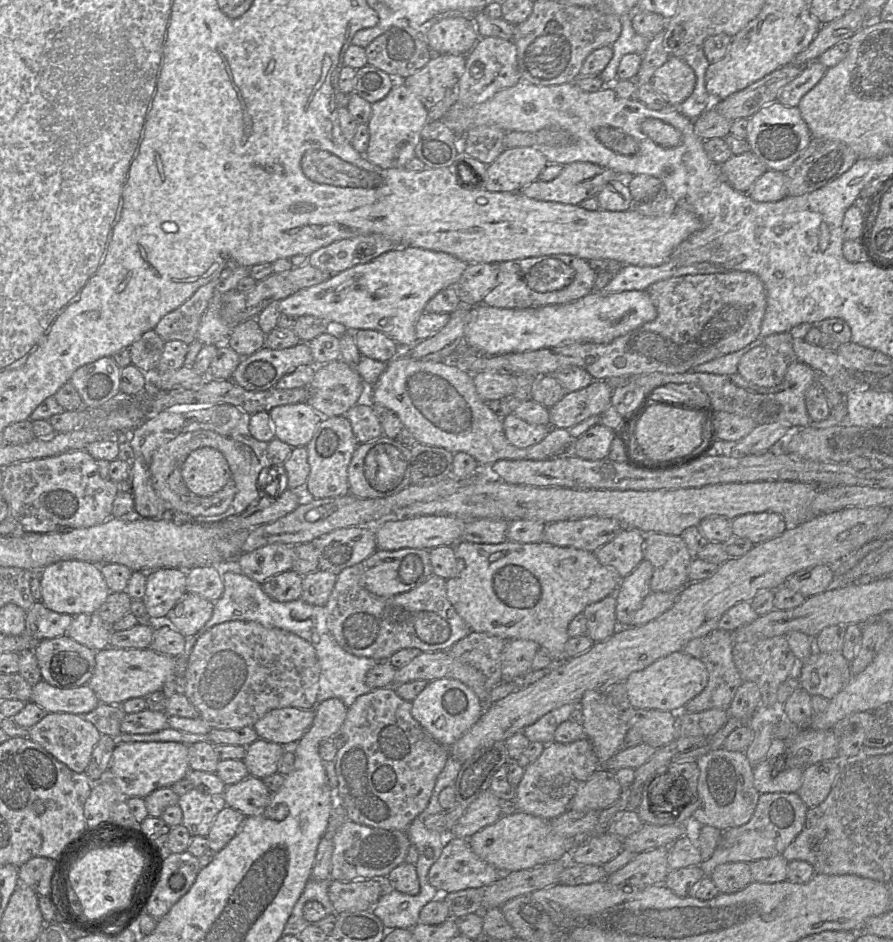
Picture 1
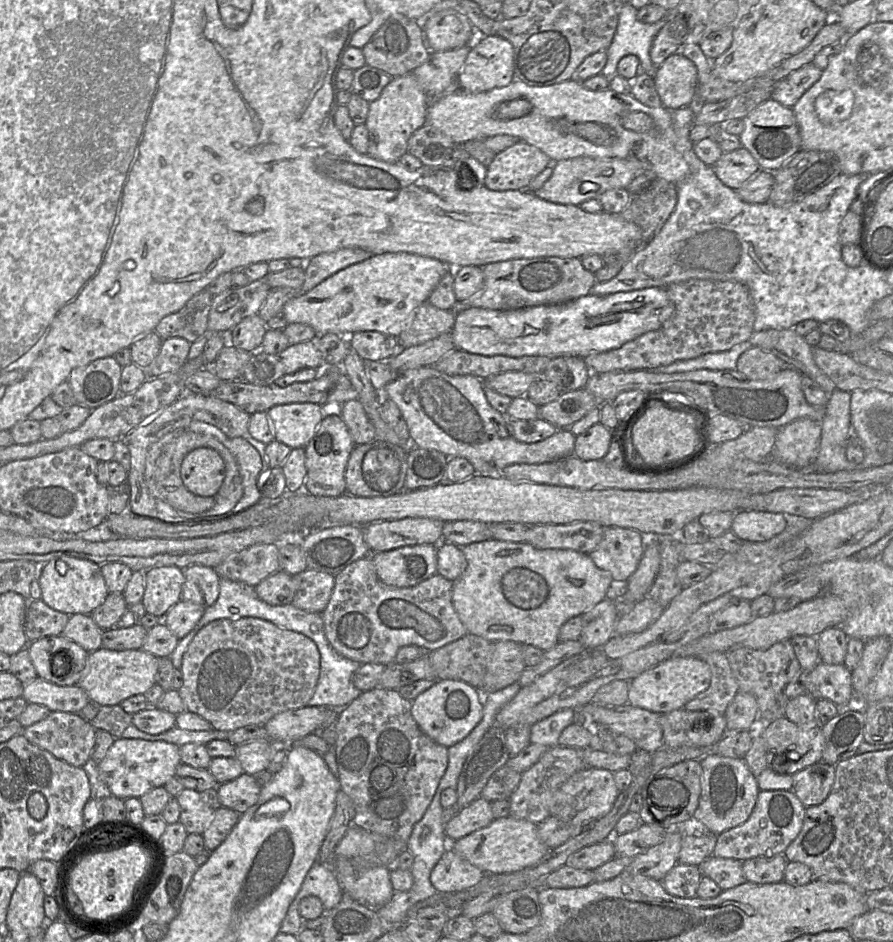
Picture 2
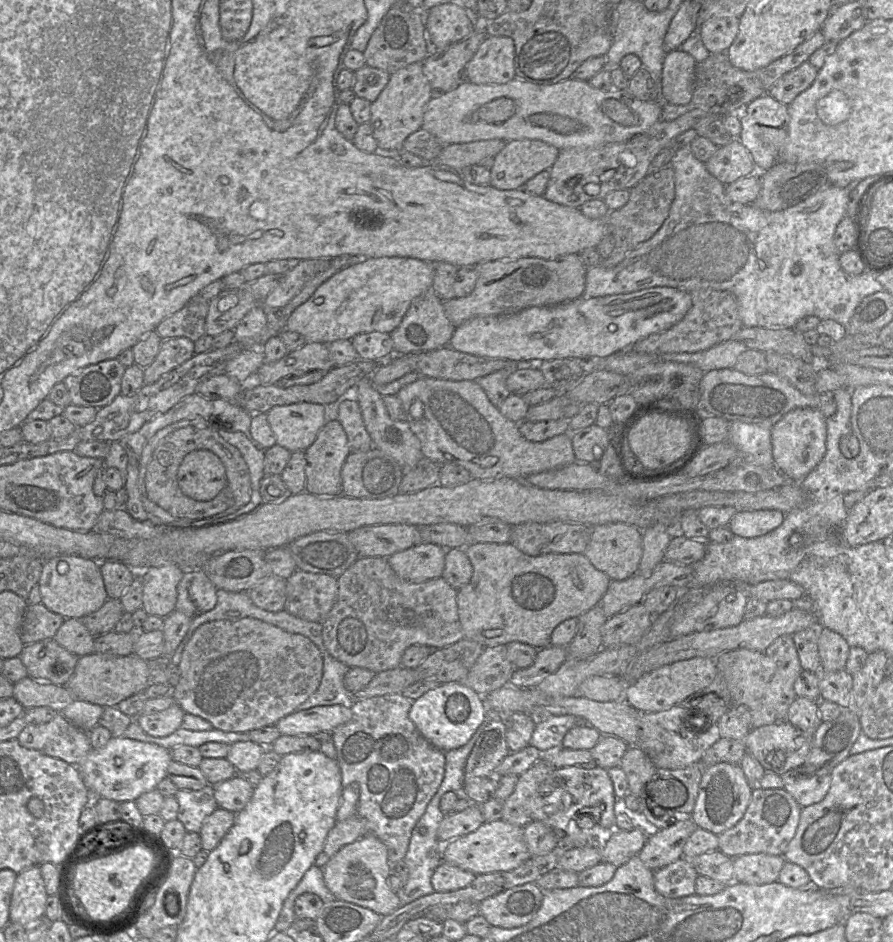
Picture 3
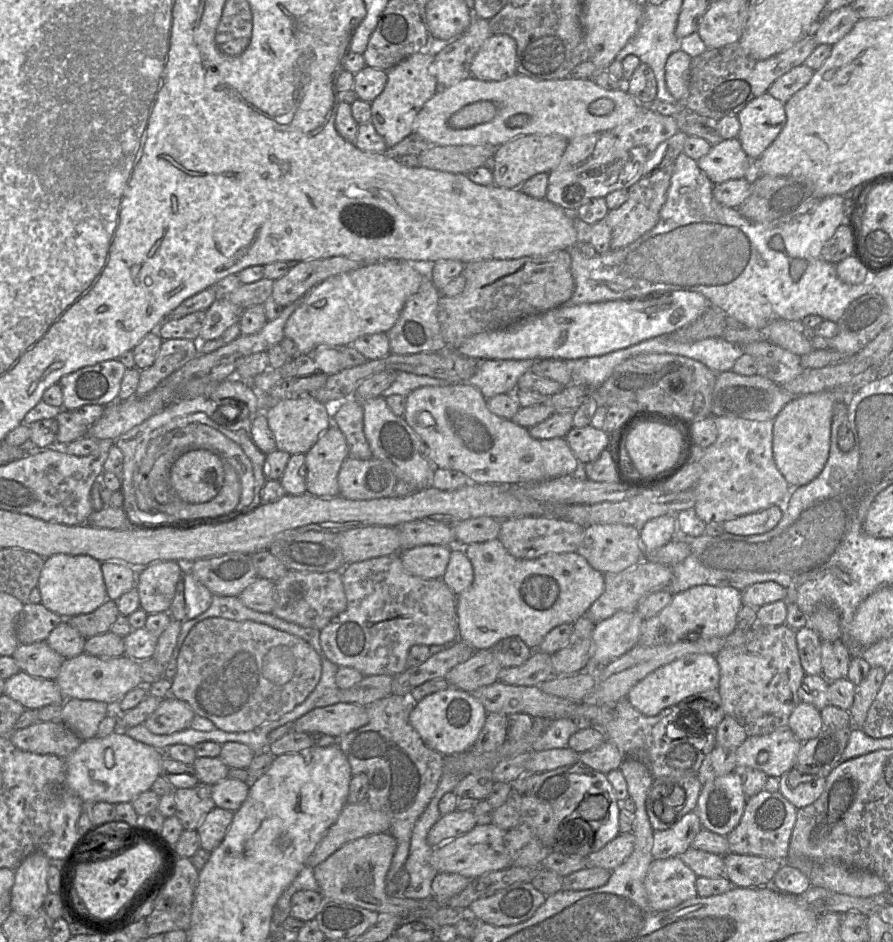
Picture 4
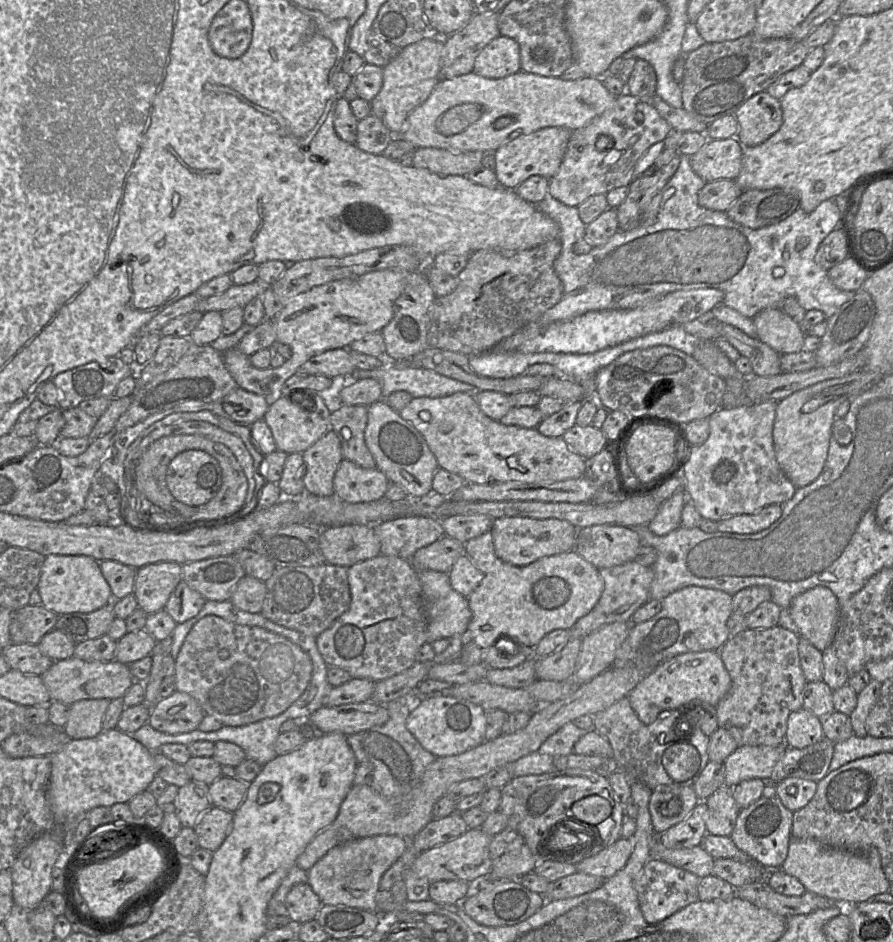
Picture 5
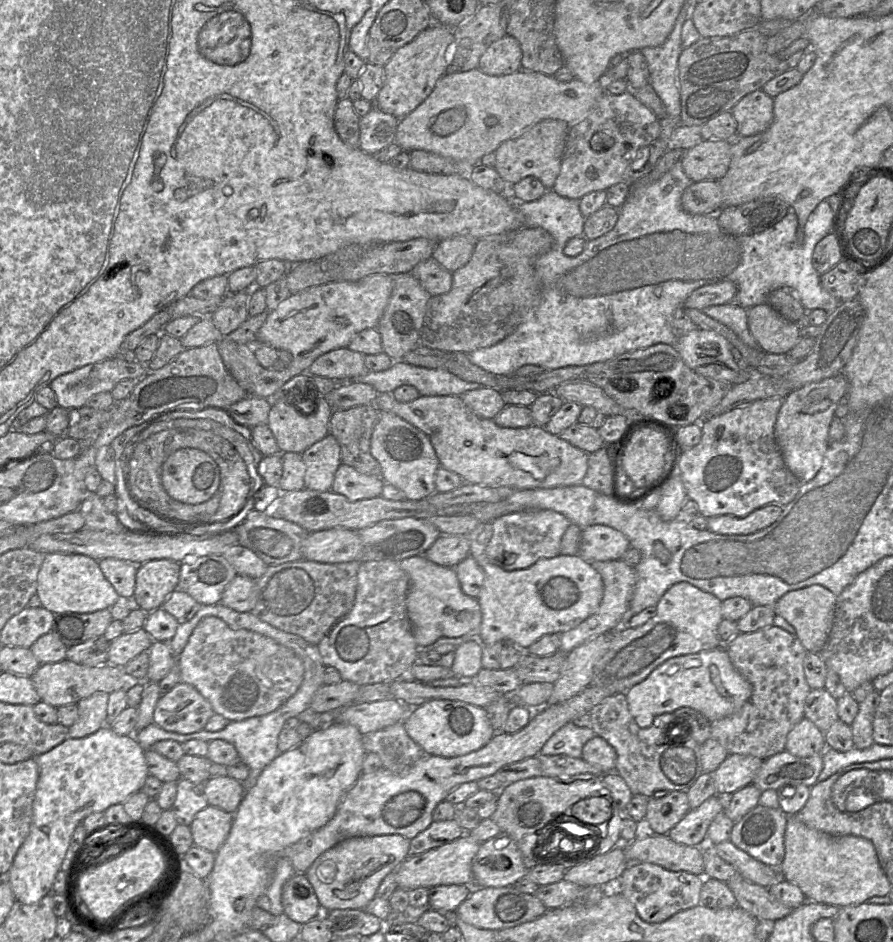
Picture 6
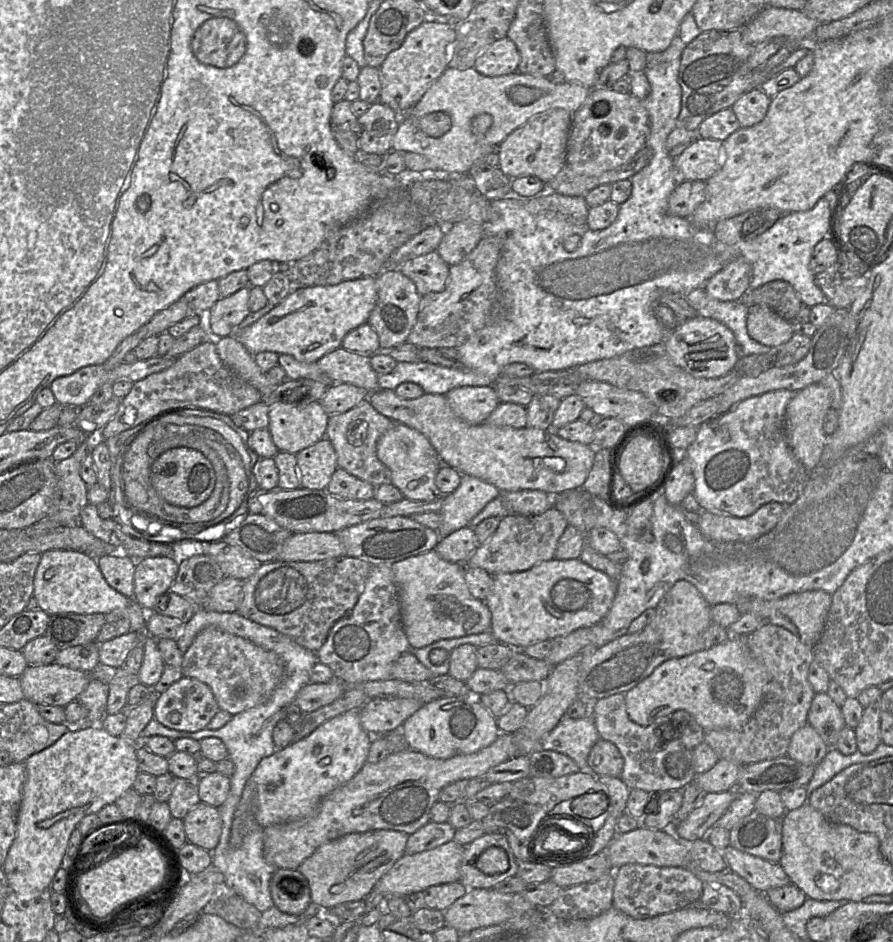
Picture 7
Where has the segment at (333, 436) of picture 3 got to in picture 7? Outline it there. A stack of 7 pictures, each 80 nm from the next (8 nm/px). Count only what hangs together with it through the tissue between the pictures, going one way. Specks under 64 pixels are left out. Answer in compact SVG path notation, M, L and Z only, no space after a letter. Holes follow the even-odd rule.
M322 438L296 454L300 486L305 489L324 490L337 465L337 454L328 438Z

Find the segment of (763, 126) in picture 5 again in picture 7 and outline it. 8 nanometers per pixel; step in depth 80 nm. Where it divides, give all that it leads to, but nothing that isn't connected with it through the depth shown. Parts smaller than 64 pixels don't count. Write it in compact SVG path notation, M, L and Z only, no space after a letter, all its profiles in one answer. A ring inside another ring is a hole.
M754 88L742 94L731 106L740 127L748 128L761 122L771 102L760 88Z

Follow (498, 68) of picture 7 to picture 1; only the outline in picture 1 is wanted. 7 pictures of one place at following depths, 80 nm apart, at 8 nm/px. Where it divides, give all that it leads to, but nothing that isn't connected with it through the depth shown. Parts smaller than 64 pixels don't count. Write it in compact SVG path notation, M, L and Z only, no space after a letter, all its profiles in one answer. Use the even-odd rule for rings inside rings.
M481 37L466 55L465 69L459 80L457 103L467 108L482 104L497 92L516 85L520 80L514 42L496 37Z

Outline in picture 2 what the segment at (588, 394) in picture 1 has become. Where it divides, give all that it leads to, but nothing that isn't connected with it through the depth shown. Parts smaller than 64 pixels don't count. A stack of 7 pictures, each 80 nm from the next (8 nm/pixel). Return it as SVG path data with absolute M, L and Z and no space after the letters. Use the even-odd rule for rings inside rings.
M584 387L562 393L555 401L540 406L539 418L558 429L569 428L601 402Z

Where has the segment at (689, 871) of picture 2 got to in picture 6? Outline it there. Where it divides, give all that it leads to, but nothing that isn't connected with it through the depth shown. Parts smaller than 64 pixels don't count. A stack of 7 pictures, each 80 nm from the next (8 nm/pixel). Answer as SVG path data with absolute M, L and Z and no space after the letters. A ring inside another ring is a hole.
M630 863L616 881L616 889L634 905L643 921L661 923L700 904L703 878L685 871L669 871L652 863Z

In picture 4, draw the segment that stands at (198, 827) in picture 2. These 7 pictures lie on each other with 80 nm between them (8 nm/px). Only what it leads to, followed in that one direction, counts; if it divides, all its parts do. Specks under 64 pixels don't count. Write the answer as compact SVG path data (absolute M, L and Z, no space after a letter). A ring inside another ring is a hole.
M199 782L191 788L175 789L175 816L184 830L195 830L203 818L215 807L211 785Z

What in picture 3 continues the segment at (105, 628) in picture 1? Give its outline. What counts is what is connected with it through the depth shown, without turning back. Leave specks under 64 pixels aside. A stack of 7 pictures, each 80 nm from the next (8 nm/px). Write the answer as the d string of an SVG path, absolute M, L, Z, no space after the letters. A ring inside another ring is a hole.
M66 618L53 639L76 656L94 653L94 636L80 619Z

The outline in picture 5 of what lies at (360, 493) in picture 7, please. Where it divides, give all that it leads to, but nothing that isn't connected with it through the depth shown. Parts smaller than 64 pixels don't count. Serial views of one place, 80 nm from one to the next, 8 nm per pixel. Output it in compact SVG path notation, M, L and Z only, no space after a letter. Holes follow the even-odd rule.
M343 459L335 473L334 495L348 503L381 500L390 481L377 467L363 468L352 461Z

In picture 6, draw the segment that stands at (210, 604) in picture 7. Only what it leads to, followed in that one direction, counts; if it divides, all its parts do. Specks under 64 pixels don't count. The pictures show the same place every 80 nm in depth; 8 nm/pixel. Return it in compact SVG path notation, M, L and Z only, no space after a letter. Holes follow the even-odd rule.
M236 575L226 586L219 603L238 612L251 612L256 604L255 580Z

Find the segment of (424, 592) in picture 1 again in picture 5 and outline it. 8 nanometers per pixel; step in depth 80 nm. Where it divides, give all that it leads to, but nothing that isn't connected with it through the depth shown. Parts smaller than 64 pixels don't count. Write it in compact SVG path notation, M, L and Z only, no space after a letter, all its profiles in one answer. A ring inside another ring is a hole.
M378 555L348 567L348 583L349 609L316 638L326 664L347 671L352 679L364 678L374 682L390 678L414 665L417 651L426 643L427 618L420 579L410 561Z

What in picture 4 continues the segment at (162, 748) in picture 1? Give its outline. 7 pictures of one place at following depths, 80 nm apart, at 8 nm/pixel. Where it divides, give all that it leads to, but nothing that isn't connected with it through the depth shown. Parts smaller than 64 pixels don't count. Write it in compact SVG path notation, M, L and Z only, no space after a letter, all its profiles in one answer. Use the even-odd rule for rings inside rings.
M116 730L104 738L83 740L65 760L66 785L85 805L96 802L118 804L132 802L138 795L151 789L161 775L164 752L137 741Z

